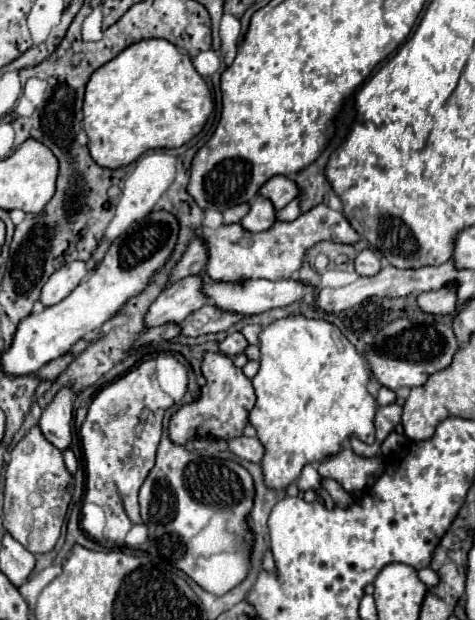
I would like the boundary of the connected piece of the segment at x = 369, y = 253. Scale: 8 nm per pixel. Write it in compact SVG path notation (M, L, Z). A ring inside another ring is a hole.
M364 249L358 253L356 257L356 273L358 275L376 275L380 271L380 259L376 257L376 253L372 249Z

